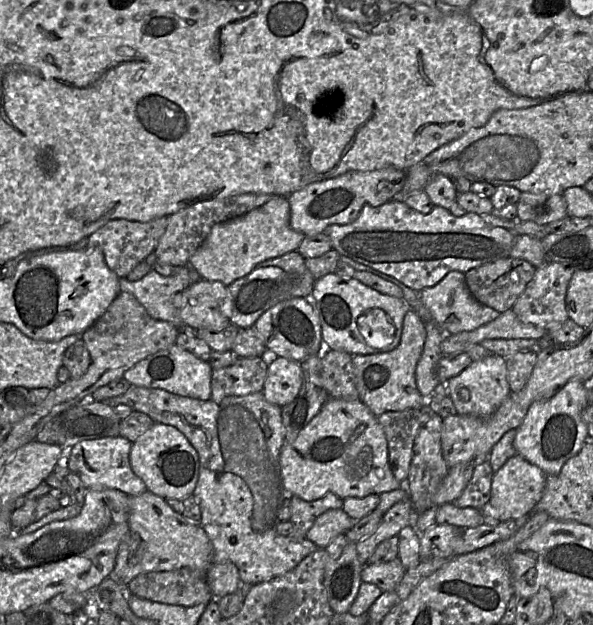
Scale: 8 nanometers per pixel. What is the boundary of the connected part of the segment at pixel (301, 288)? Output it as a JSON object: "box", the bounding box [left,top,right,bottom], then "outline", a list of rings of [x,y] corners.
{"box":[227,251,315,329],"outline":[[[297,251],[262,262],[249,274],[227,286],[232,298],[231,324],[239,329],[253,328],[257,319],[277,303],[294,297],[310,298],[315,280],[305,258]]]}

